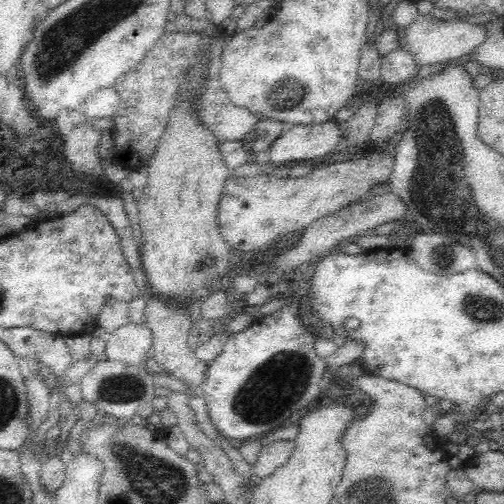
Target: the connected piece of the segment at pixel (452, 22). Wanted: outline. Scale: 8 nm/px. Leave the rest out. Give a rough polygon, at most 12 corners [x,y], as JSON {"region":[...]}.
{"region":[[421,13],[405,28],[420,66],[469,54],[482,25]]}

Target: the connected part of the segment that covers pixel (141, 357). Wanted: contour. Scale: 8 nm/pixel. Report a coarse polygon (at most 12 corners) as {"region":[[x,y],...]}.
{"region":[[126,324],[105,336],[104,360],[142,365],[152,332]]}

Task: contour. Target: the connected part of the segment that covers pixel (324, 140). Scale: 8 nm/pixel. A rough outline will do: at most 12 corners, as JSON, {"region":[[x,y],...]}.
{"region":[[291,125],[269,147],[270,165],[322,158],[340,125]]}

